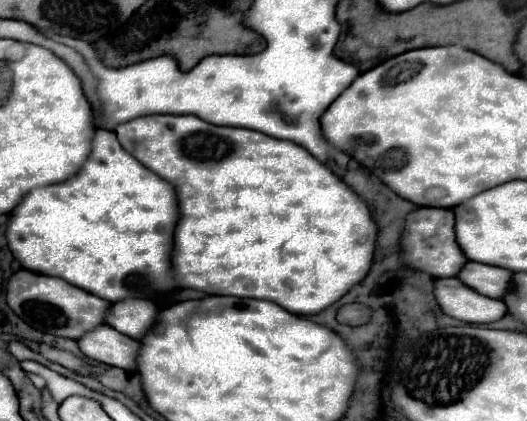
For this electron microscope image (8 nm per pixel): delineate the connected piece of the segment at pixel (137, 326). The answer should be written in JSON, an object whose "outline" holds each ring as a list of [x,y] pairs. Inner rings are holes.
{"outline":[[[128,298],[124,302],[112,304],[112,314],[108,314],[108,326],[116,328],[118,332],[142,340],[146,332],[156,324],[160,310],[154,302]]]}

